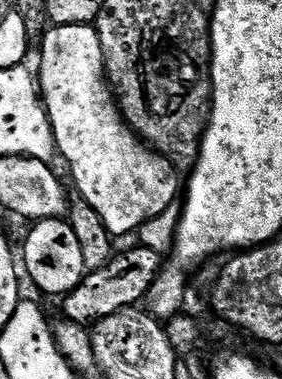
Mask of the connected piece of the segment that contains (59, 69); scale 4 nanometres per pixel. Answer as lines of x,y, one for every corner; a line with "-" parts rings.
67,25
59,27
50,26
46,30
44,39
40,40
39,50
41,53
41,65
39,68
39,91
42,96
47,97
47,110
49,113
49,123
53,127
55,136
56,150
69,162
69,174
71,183
74,183
76,194
83,196
91,205
91,209
95,209
95,213
99,213
99,217
103,217
103,225
107,225
107,229
114,236
119,234
131,233
132,231
140,232
143,226
151,217
159,217
159,213
163,213
168,207
174,206
179,199
179,187
177,191
177,175
178,168
174,167
170,159
165,159
157,151
154,151
148,143
142,141
137,132
133,130
125,121
125,116
121,113
121,108
110,88
108,79
105,75
105,65
103,57
103,49
100,48
97,30
93,25

